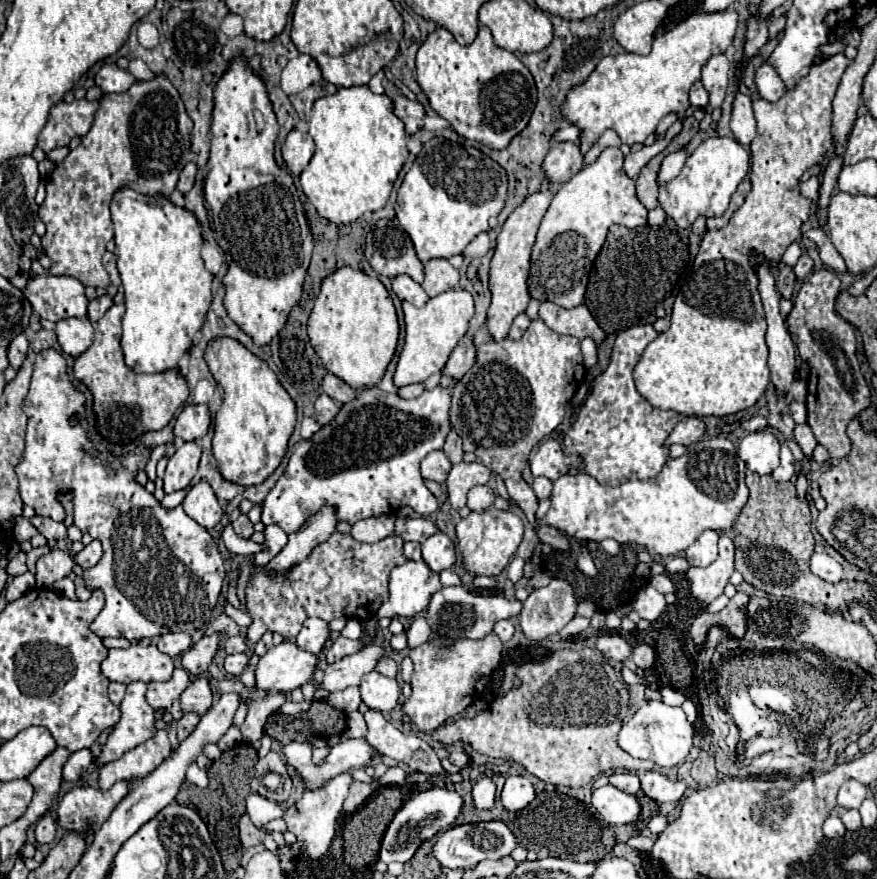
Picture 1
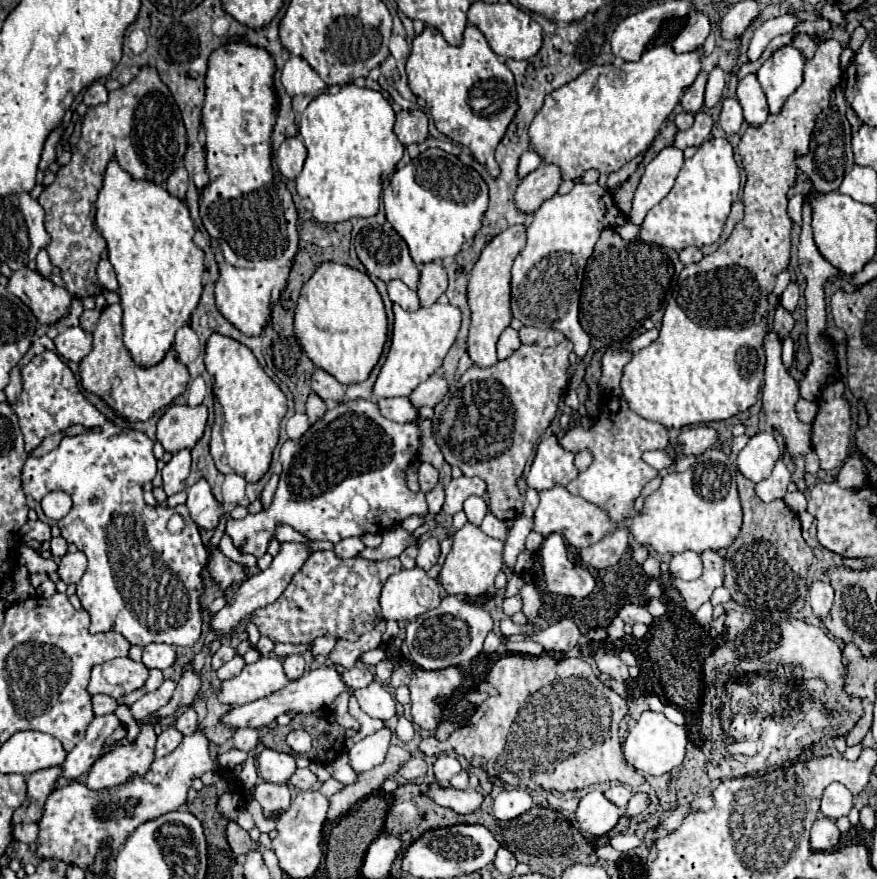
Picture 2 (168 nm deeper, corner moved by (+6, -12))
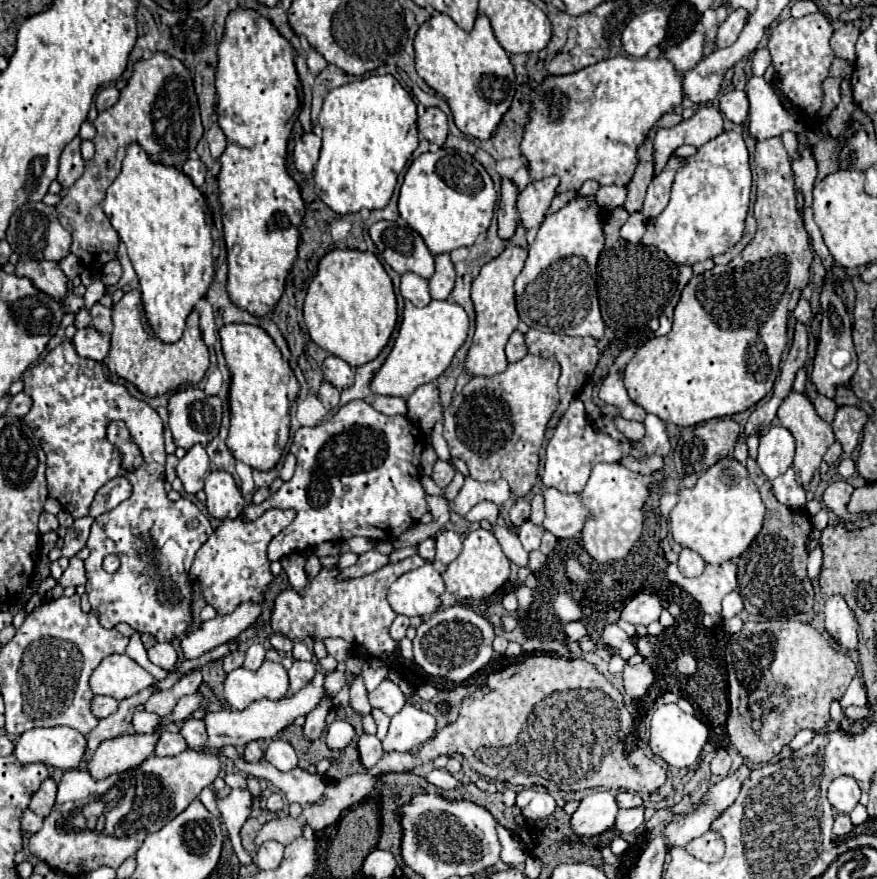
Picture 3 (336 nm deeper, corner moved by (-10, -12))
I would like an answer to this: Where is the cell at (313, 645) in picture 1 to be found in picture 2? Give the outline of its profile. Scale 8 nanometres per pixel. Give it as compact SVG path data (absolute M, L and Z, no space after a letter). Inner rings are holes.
M292 654L292 656L284 658L284 672L286 672L288 680L300 678L304 674L304 668L306 668L306 664L304 664L304 658L300 654Z

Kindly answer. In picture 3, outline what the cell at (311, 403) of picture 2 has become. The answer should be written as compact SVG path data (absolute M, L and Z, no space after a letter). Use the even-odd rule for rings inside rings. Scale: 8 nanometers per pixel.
M322 382L322 388L320 388L320 392L318 392L318 398L320 398L320 402L324 404L326 410L332 410L332 408L336 408L338 402L340 402L340 390L334 388L334 386L328 384L328 382Z

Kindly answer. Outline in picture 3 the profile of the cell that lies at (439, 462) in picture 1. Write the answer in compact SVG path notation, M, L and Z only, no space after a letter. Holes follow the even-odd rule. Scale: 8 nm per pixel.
M438 460L434 464L434 472L432 472L432 480L440 486L440 488L446 488L454 478L454 468L448 464L448 462L442 462Z

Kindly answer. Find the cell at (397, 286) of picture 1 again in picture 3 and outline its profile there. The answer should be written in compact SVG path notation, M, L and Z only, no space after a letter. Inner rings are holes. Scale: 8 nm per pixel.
M408 272L402 276L402 284L400 284L400 292L406 300L410 300L414 306L428 306L430 304L430 292L428 292L428 280Z

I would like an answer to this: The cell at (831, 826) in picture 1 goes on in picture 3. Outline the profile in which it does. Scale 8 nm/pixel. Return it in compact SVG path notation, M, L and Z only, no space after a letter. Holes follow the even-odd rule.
M838 814L834 818L834 830L832 830L834 836L844 838L844 836L848 836L852 832L852 828L854 828L854 824L850 822L850 816L848 814Z

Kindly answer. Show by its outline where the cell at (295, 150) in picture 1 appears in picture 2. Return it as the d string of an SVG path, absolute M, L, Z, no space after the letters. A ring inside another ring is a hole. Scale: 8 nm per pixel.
M298 136L284 140L276 152L278 170L282 172L282 176L286 176L290 180L294 180L300 174L304 160L306 160L306 148Z

